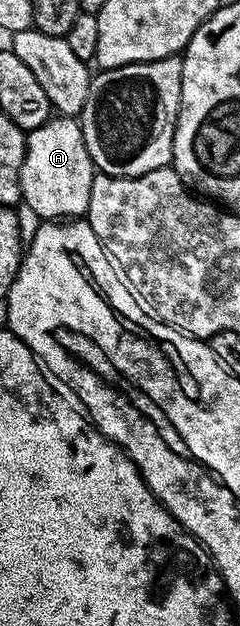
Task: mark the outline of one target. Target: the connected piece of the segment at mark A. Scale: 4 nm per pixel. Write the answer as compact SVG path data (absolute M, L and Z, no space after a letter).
M53 116L49 121L44 122L39 128L28 131L25 140L25 159L23 160L23 168L21 169L21 196L24 205L29 205L29 210L33 214L38 214L38 219L41 220L69 220L72 218L79 218L88 213L89 201L91 200L91 184L93 183L93 176L95 167L91 156L87 152L87 144L83 140L83 132L81 131L81 123L73 116Z

